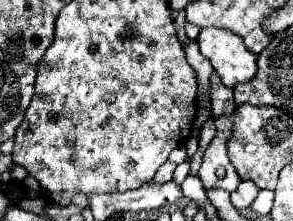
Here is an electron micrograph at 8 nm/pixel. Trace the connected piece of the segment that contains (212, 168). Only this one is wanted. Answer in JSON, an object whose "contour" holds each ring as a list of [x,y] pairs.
{"contour":[[[235,112],[215,118],[217,132],[209,148],[205,150],[203,164],[199,168],[199,178],[205,188],[221,188],[221,190],[233,192],[241,182],[241,178],[237,176],[227,156],[227,142],[229,142],[229,136],[233,136],[233,118],[235,118]]]}

